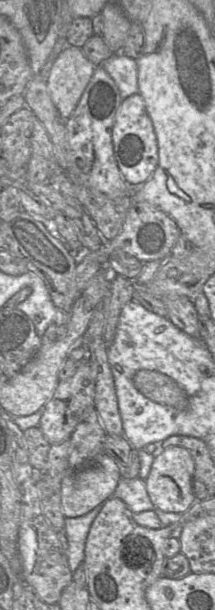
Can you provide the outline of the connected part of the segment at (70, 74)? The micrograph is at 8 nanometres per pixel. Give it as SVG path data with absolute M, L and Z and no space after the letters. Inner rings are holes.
M71 45L54 60L46 82L52 102L62 118L68 119L74 112L95 67L81 48Z

